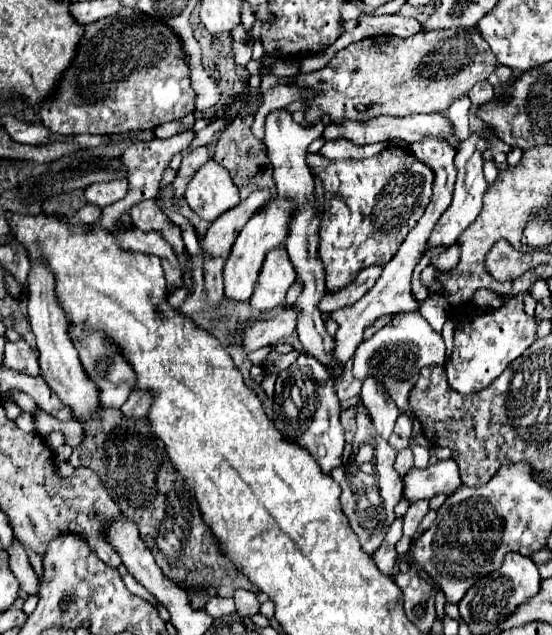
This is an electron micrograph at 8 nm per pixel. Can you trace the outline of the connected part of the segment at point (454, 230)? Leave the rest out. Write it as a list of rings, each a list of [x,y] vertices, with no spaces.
[[[484,126],[478,132],[470,132],[470,136],[460,142],[456,158],[454,158],[454,164],[456,164],[456,170],[458,170],[458,178],[456,178],[456,186],[454,186],[454,198],[452,198],[452,204],[448,206],[448,210],[440,216],[436,228],[432,230],[432,236],[428,238],[428,246],[438,246],[438,244],[450,246],[450,244],[454,244],[458,240],[460,232],[464,228],[468,228],[476,220],[476,216],[480,214],[480,200],[482,200],[484,192],[488,190],[488,182],[484,180],[484,174],[482,174],[482,166],[484,166],[482,154],[488,150],[492,136],[494,136],[492,130],[488,126]]]

